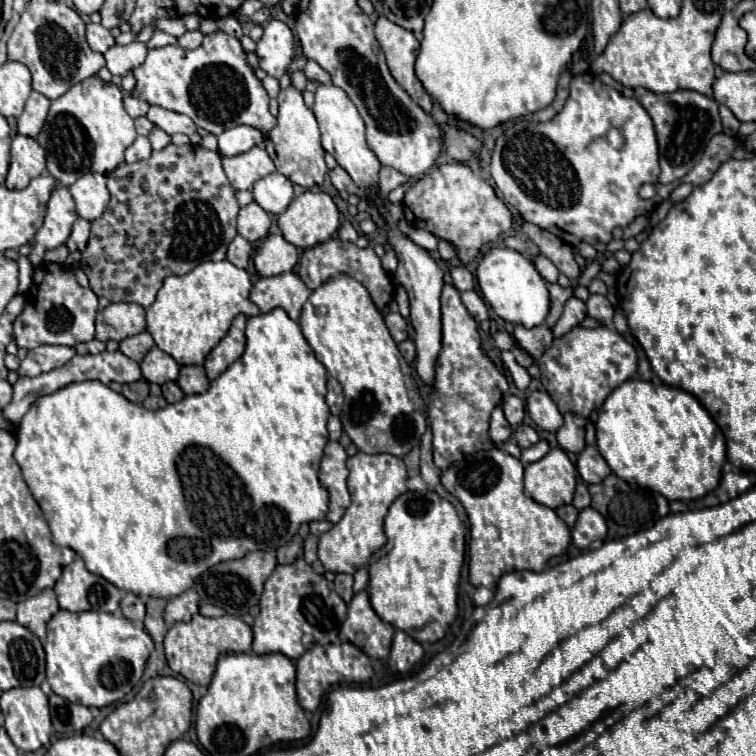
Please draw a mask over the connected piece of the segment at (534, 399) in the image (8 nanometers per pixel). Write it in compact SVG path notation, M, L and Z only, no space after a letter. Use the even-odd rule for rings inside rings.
M535 390L527 396L527 410L533 422L547 432L557 432L557 428L563 424L563 416L557 410L555 402L549 398L547 392Z

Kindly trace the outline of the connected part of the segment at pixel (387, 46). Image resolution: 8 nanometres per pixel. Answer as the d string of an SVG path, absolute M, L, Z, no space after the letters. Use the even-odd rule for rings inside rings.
M379 16L377 24L375 24L375 36L387 58L391 76L399 82L399 86L403 86L403 90L407 90L407 94L413 98L413 102L419 102L419 106L423 110L431 112L431 106L433 106L431 96L427 94L427 90L423 88L423 84L419 82L419 78L413 72L415 56L419 52L417 38L409 30L395 26L393 22L389 22L383 16Z

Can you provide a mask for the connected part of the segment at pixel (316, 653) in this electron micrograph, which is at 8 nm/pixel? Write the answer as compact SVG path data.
M339 644L315 645L297 660L297 698L303 710L315 710L321 696L333 686L340 684L359 685L368 682L373 675L370 658L355 645Z

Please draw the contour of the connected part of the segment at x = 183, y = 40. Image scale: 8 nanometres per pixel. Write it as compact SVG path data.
M199 30L185 32L185 34L183 34L183 36L177 40L177 44L179 44L179 46L183 46L183 48L189 48L189 50L193 50L193 48L201 46L201 42L203 42L203 34L201 34Z

